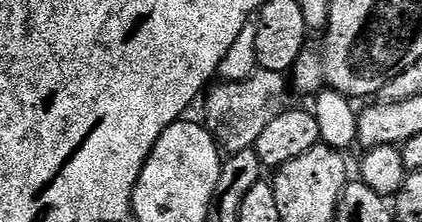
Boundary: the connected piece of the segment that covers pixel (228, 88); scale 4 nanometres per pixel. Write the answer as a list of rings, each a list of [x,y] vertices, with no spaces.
[[[258,69],[244,81],[220,82],[205,95],[204,117],[207,129],[219,147],[229,155],[253,149],[268,124],[287,109],[286,96],[290,93],[287,77],[268,69]]]

